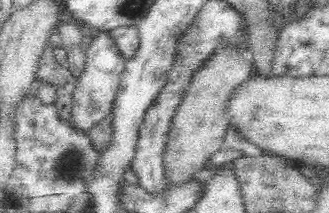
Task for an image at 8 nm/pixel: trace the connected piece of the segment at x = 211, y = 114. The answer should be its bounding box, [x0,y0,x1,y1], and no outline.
[162,48,252,187]

